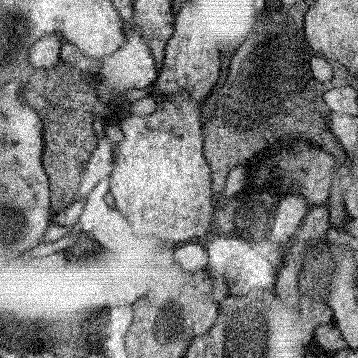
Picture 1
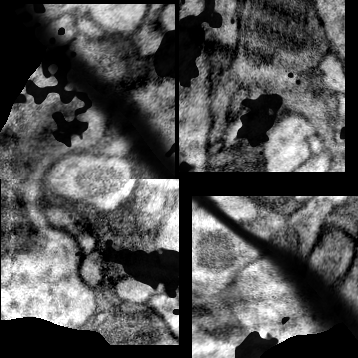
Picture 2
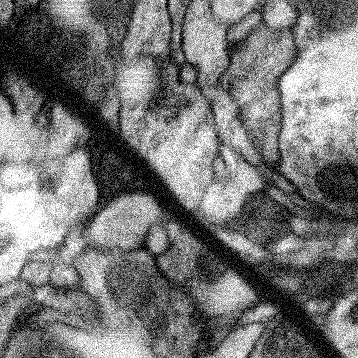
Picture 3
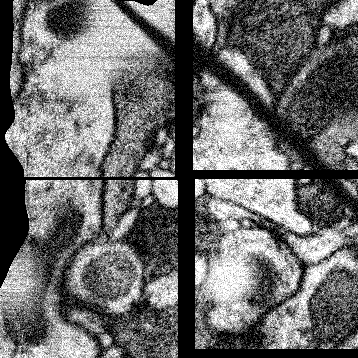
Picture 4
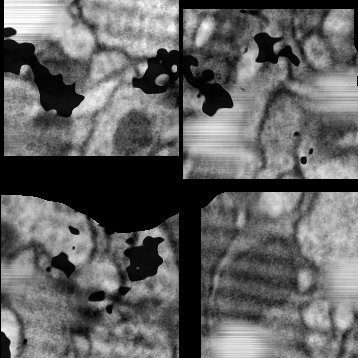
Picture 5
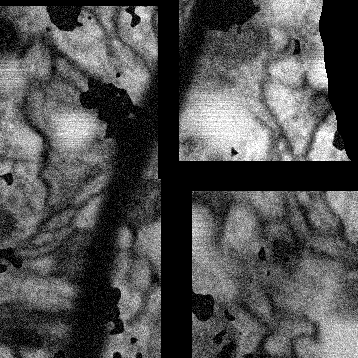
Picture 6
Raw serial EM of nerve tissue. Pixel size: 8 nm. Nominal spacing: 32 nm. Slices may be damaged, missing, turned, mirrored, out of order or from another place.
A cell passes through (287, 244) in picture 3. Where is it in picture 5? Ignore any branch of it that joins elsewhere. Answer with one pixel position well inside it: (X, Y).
(97, 97)

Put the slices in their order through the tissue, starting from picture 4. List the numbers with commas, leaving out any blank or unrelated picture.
4, 2, 5, 1, 6, 3

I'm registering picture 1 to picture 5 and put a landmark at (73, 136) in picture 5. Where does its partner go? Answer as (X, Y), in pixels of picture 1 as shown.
(113, 325)

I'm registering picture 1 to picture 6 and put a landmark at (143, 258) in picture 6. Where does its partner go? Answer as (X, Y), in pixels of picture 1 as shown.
(216, 279)

